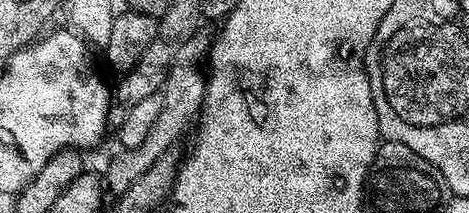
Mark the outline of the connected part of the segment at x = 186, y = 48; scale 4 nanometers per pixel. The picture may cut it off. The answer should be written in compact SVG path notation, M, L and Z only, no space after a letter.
M205 28L198 29L197 33L175 52L175 60L169 66L165 75L165 82L161 85L160 95L163 100L163 108L159 108L159 116L155 119L153 125L147 132L147 140L135 144L135 148L130 150L122 149L121 154L117 154L109 162L109 167L103 170L103 182L107 187L108 193L113 196L120 196L163 156L163 152L174 149L177 141L185 134L185 129L192 127L196 123L200 113L201 105L205 99L205 80L203 73L203 63L211 49L211 34L205 31Z

